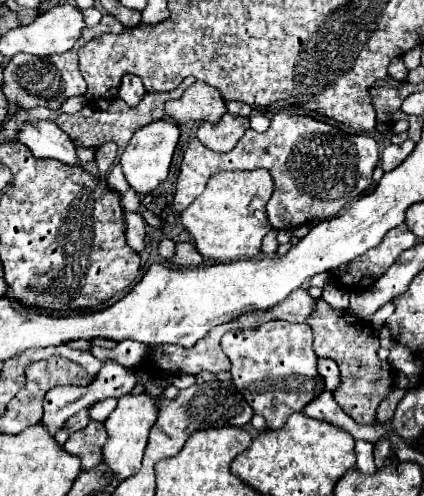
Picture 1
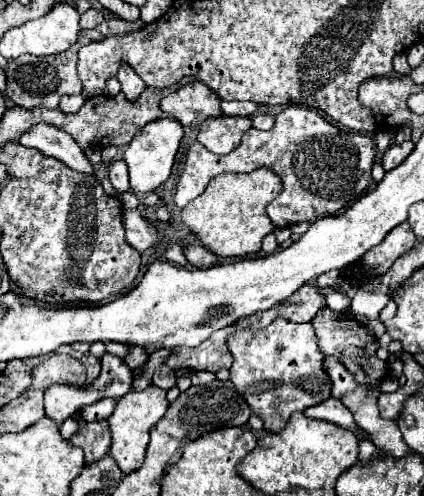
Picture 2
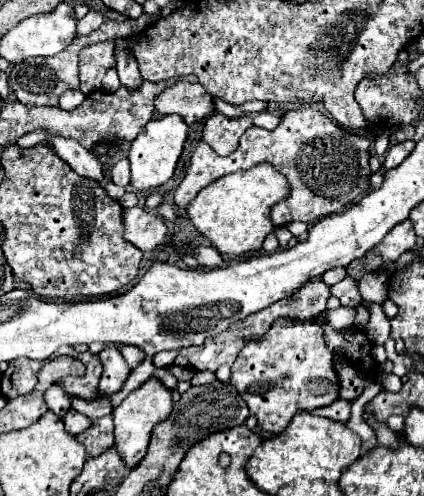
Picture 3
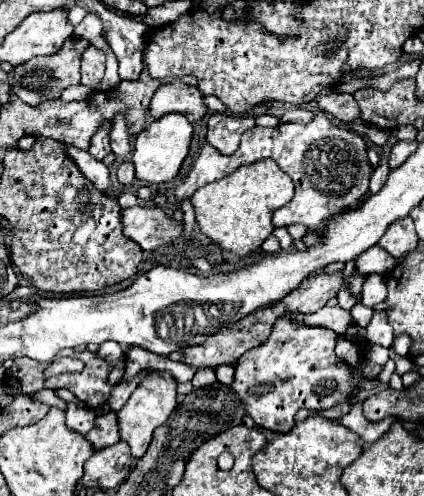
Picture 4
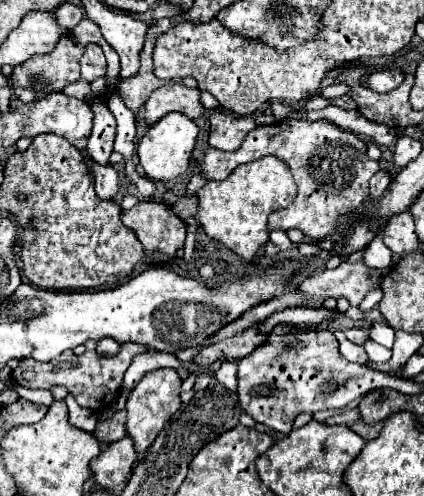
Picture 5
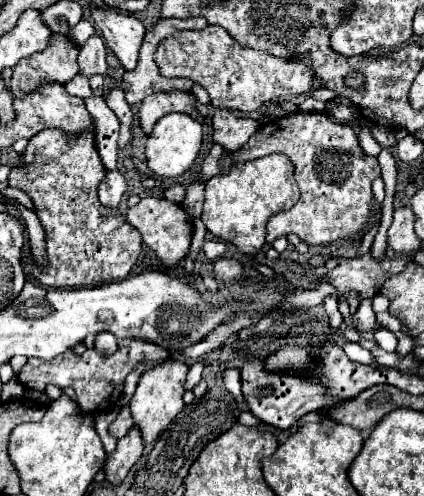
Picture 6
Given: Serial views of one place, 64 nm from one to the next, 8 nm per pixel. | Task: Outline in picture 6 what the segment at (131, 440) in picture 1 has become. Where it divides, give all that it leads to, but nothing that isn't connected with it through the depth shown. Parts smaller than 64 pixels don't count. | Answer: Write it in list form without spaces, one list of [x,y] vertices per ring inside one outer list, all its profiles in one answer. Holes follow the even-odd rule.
[[[170,360],[164,364],[158,364],[156,368],[144,372],[140,376],[138,388],[134,392],[134,396],[128,402],[128,408],[132,412],[132,420],[134,420],[134,428],[138,428],[142,432],[142,442],[148,446],[152,444],[158,434],[176,418],[176,414],[184,408],[184,380],[188,374],[188,366],[184,362],[178,360]]]

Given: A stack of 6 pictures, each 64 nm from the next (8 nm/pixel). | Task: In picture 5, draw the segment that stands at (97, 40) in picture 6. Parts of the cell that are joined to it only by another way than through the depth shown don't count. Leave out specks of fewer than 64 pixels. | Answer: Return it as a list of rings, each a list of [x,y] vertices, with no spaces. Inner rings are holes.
[[[96,44],[86,46],[80,64],[82,64],[82,78],[86,82],[94,82],[96,78],[106,74],[106,58],[102,54],[102,48]]]

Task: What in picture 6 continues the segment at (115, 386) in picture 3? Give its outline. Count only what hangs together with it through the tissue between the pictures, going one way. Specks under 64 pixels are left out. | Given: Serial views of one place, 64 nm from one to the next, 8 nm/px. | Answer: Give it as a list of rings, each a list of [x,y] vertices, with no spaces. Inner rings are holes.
[[[102,332],[100,336],[96,336],[96,350],[100,354],[114,354],[116,348],[116,338],[110,332]]]

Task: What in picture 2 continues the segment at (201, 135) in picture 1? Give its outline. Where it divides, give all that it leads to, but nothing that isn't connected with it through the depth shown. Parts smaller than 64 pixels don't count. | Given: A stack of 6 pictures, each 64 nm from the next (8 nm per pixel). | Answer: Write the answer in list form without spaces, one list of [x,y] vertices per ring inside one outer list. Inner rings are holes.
[[[242,116],[208,118],[200,124],[198,142],[202,142],[214,154],[228,154],[240,144],[240,138],[250,126],[252,126],[250,118]]]

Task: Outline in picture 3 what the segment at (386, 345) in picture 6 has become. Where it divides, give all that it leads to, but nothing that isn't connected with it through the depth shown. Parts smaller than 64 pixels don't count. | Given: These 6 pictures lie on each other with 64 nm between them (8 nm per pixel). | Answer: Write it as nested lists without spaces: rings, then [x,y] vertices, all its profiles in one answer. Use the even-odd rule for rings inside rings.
[[[362,300],[360,306],[368,308],[370,312],[370,322],[366,324],[366,336],[374,342],[374,344],[384,344],[386,338],[390,336],[390,324],[388,318],[382,310],[382,302],[366,302]]]

